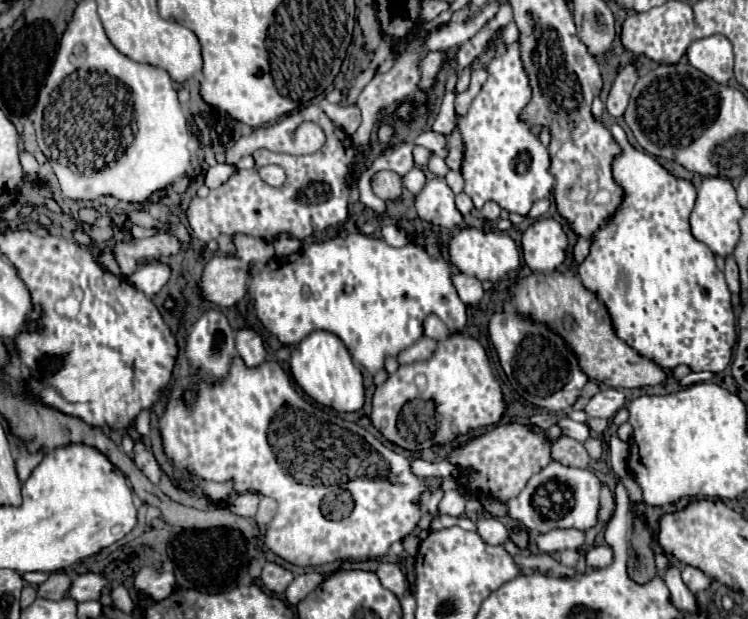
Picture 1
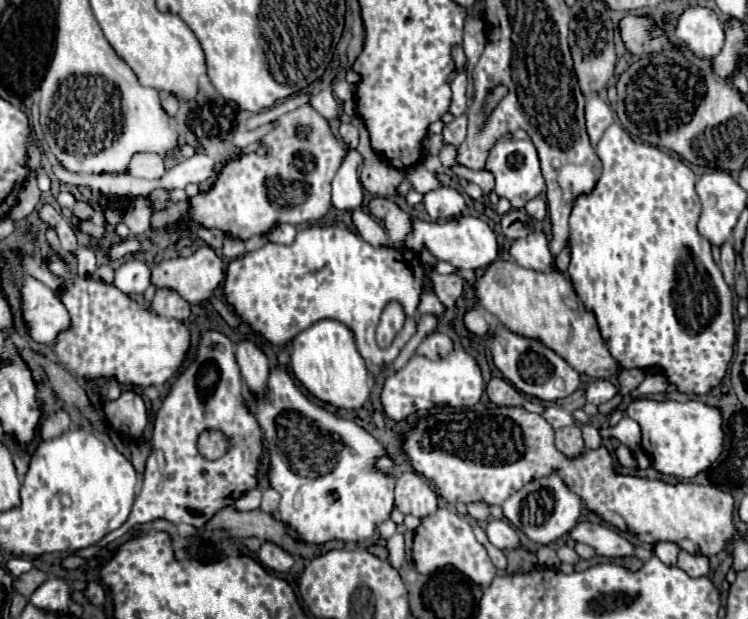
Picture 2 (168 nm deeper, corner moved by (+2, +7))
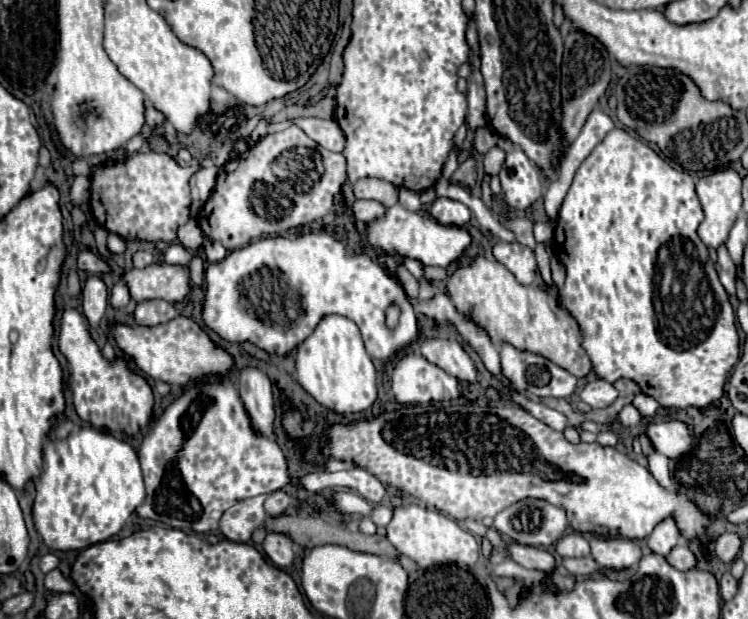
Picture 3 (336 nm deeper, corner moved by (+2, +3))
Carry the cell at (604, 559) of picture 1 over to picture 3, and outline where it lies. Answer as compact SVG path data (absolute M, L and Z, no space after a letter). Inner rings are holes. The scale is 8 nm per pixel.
M565 535L557 543L557 553L561 557L589 557L589 543L583 535Z

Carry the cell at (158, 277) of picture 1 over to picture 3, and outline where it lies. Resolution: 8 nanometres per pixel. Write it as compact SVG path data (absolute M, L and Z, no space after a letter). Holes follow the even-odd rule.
M119 281L115 287L113 287L113 291L111 291L111 305L115 307L115 309L125 309L127 307L127 303L131 301L131 293L129 293L129 287L127 287L127 283L125 281Z

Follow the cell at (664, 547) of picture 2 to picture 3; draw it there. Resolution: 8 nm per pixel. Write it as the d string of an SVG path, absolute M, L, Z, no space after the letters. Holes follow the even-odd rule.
M663 521L661 525L657 525L657 529L653 529L653 533L647 539L647 545L653 553L665 557L679 541L681 541L681 535L677 533L677 527L673 525L673 521Z

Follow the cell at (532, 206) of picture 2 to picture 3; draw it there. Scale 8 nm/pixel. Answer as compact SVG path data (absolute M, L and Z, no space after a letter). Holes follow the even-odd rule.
M550 221L536 222L533 226L533 234L537 243L548 243L553 238Z

